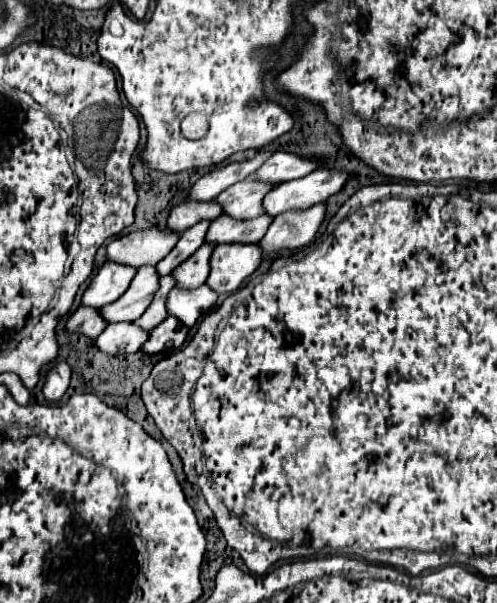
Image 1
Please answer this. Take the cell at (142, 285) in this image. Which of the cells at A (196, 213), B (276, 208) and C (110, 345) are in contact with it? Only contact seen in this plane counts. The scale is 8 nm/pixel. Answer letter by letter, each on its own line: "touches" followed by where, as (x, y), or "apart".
A: apart
B: apart
C: touches (121, 321)

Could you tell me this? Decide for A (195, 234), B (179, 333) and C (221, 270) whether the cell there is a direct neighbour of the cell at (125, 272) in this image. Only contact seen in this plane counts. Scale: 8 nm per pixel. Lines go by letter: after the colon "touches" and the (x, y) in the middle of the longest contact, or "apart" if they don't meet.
A: apart
B: apart
C: apart

